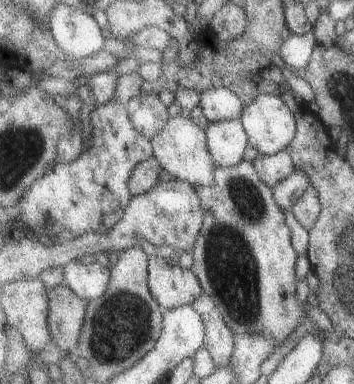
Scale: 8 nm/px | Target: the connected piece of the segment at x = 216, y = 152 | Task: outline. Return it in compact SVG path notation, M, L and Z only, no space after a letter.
M241 120L212 122L206 130L208 147L217 166L230 167L244 159L249 144L246 128Z

